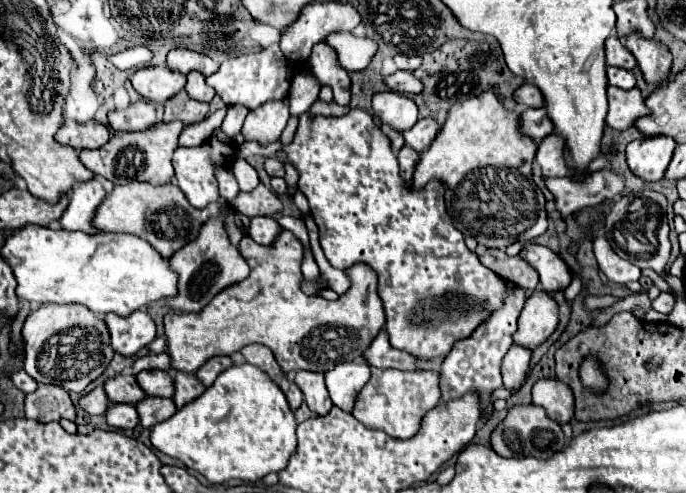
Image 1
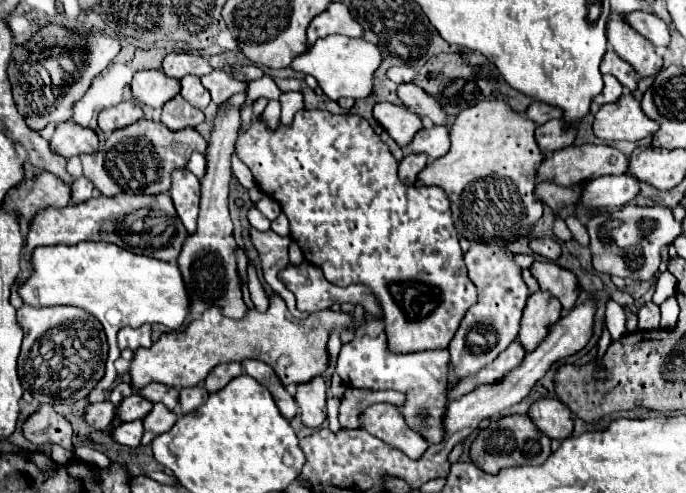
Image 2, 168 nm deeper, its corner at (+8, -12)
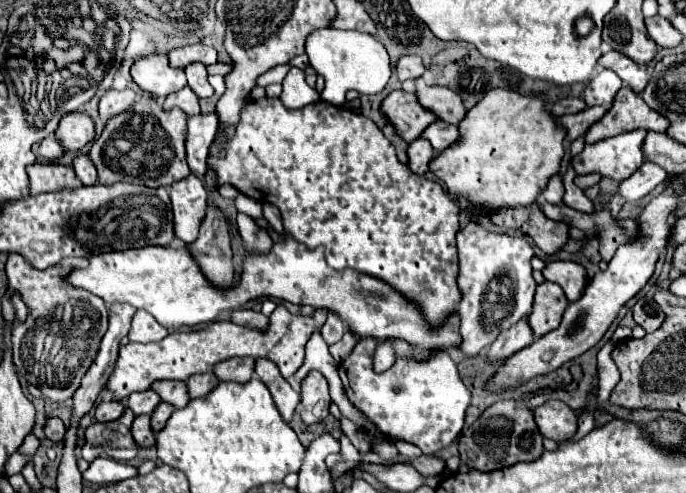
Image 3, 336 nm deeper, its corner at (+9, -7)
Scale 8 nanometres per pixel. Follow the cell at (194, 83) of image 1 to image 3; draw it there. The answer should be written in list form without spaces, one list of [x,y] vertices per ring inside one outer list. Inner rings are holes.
[[[192,63],[186,67],[186,77],[188,77],[188,87],[198,95],[198,97],[212,97],[214,89],[208,83],[208,71],[202,63]]]

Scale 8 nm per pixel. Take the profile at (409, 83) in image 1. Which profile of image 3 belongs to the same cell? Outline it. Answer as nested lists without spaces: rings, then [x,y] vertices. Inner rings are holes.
[[[422,77],[416,79],[416,97],[422,107],[432,111],[434,115],[438,115],[438,119],[442,119],[446,123],[458,125],[462,121],[462,117],[466,115],[460,95],[456,95],[454,91],[450,91],[446,87],[438,87],[438,85],[430,87],[424,83]]]

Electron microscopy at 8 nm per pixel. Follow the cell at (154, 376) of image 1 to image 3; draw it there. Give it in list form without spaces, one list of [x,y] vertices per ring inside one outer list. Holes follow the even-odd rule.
[[[156,381],[152,383],[152,391],[156,391],[162,401],[174,405],[176,409],[186,407],[190,401],[184,381]]]

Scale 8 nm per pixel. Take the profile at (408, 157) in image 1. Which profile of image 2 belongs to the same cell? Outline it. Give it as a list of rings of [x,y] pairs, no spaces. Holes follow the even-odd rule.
[[[409,152],[399,162],[399,180],[405,182],[405,184],[415,184],[417,182],[417,174],[427,166],[427,162],[429,162],[429,156]]]

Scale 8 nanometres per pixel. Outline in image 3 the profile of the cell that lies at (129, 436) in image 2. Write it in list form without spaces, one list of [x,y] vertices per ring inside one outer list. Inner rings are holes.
[[[138,415],[132,423],[132,437],[140,447],[152,447],[154,445],[154,433],[150,429],[150,415]]]

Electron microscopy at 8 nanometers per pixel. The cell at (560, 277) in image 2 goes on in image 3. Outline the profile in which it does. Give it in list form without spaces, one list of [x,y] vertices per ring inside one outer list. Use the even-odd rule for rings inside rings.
[[[550,261],[542,269],[542,275],[560,285],[568,301],[580,299],[584,287],[586,287],[586,269],[574,261]]]

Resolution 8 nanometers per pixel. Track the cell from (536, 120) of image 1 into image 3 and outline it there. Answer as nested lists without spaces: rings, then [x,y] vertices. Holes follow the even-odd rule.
[[[586,107],[586,109],[580,111],[580,113],[558,117],[556,123],[566,129],[568,141],[574,141],[574,139],[580,137],[582,133],[586,133],[588,127],[590,127],[592,123],[596,123],[604,113],[606,113],[604,107]]]

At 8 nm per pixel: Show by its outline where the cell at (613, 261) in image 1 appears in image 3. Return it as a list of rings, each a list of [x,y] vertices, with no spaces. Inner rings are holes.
[[[558,175],[550,177],[550,181],[548,181],[546,189],[542,191],[542,195],[552,205],[564,205],[564,185],[562,185],[562,179]]]

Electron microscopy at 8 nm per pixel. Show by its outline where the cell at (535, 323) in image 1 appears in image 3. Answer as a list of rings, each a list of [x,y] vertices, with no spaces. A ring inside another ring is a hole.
[[[544,281],[542,285],[538,285],[534,297],[534,311],[528,315],[528,325],[534,337],[542,337],[548,331],[556,329],[560,325],[566,307],[568,307],[568,299],[556,283]]]

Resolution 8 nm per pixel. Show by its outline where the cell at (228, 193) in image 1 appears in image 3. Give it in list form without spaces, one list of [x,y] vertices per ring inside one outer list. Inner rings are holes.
[[[216,113],[194,115],[194,117],[188,117],[187,125],[186,159],[188,159],[190,171],[196,175],[204,175],[210,143],[218,133],[218,117]]]

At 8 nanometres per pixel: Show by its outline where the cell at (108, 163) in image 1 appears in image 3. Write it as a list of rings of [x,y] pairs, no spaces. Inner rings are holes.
[[[140,97],[128,111],[112,117],[102,135],[92,143],[88,157],[98,169],[98,181],[112,185],[118,181],[142,183],[146,187],[172,185],[176,179],[188,175],[184,155],[186,115],[180,109],[164,111],[152,97]]]

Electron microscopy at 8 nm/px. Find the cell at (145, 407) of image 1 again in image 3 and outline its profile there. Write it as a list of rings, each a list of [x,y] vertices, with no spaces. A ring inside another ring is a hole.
[[[160,403],[160,407],[156,407],[156,411],[152,413],[152,421],[150,421],[152,433],[158,433],[166,425],[168,417],[172,415],[172,411],[174,411],[174,407],[168,405],[168,403]]]

